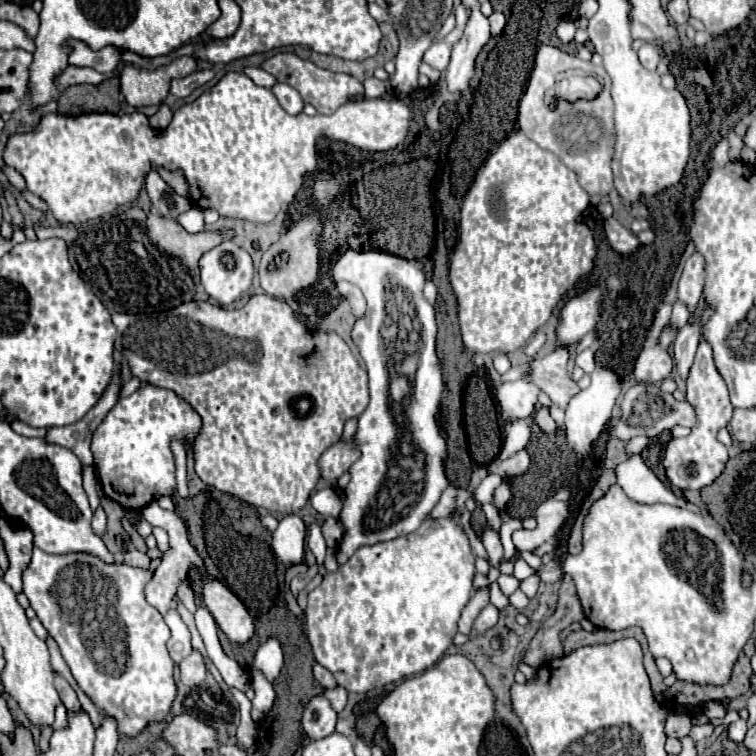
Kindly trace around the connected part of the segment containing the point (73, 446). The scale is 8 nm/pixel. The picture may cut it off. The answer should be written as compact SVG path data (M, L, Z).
M116 374L112 384L108 386L106 394L100 398L100 402L94 408L90 408L90 412L84 418L80 418L74 424L68 424L68 426L50 428L46 434L46 440L60 444L64 448L70 448L80 458L82 464L92 464L94 462L92 450L90 450L92 434L98 428L98 424L104 420L106 412L110 412L110 408L116 404L118 392L120 392L120 378Z

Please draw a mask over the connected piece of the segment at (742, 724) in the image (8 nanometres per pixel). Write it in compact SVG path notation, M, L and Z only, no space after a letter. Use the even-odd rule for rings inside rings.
M742 718L726 726L728 738L730 738L732 742L742 742L742 740L744 740L744 734L746 734L746 730L748 730L748 728L746 728L746 720L742 720Z

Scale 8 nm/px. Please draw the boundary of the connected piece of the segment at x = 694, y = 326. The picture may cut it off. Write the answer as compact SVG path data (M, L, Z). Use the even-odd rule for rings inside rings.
M702 302L700 310L698 310L698 316L694 318L694 322L686 324L680 332L678 332L678 338L672 346L672 352L674 352L674 362L676 362L676 368L680 372L682 378L686 378L686 372L690 370L690 364L694 360L694 352L696 352L696 346L702 338L702 328L704 324L710 320L710 316L714 314L714 306L710 302Z

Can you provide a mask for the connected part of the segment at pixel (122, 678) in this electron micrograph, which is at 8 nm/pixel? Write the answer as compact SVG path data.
M34 548L32 562L22 576L24 594L30 600L30 606L48 634L56 640L78 686L100 710L118 720L118 730L124 736L136 736L146 724L164 720L176 696L176 684L172 676L174 662L166 650L170 630L162 614L144 598L144 588L150 578L152 572L148 568L138 568L124 562L108 564L84 552L48 554L40 548Z

